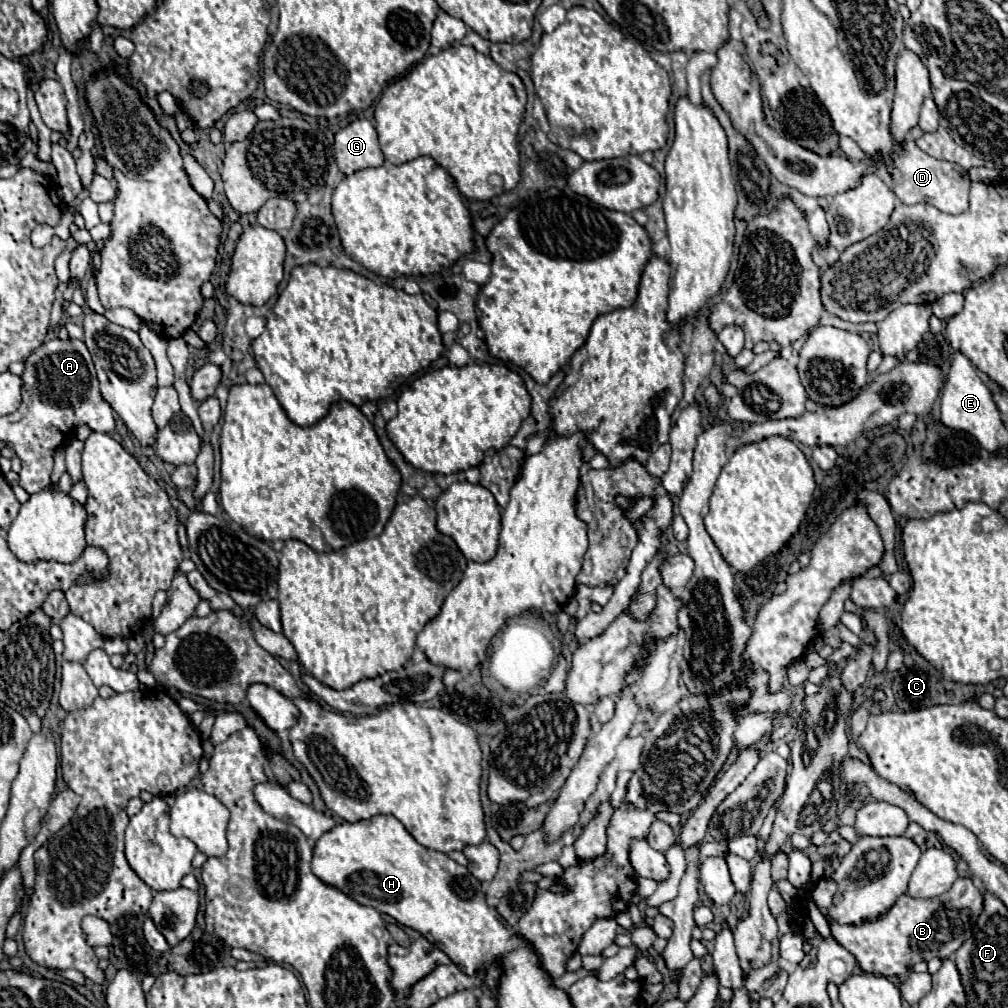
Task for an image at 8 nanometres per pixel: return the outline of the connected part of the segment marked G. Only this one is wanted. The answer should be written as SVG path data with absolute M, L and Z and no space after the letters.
M359 118L349 126L341 128L335 134L333 148L337 166L345 176L363 168L383 166L385 162L385 156L377 142L377 132L373 124L365 118Z

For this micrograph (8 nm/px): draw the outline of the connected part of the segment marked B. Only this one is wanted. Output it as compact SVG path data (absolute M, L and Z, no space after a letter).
M957 878L953 888L945 892L943 896L929 898L929 900L911 900L907 894L903 894L895 908L883 916L883 920L873 920L871 924L861 924L861 926L837 926L831 924L833 936L857 958L857 964L869 972L869 974L881 974L881 976L905 976L907 970L913 968L913 964L921 960L931 960L935 956L949 958L973 932L973 926L983 910L983 896L979 888L973 884L971 878Z

